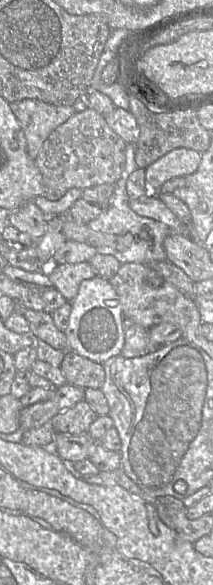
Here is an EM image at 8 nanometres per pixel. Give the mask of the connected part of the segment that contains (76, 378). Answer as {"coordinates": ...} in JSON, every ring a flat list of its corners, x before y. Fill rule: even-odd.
{"coordinates":[[66,351,59,367,67,384,83,389,102,389,105,381,105,369,102,363,96,363,74,351]]}

